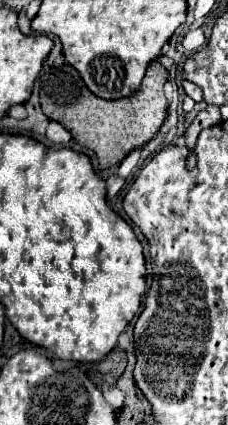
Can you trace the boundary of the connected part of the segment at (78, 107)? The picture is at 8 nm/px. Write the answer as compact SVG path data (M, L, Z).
M153 60L141 88L133 96L121 100L101 100L99 96L89 94L75 68L69 64L59 68L53 66L41 74L41 108L49 120L63 124L81 146L91 148L97 154L101 168L111 168L119 164L133 148L141 148L159 132L167 116L167 98L163 92L165 82L167 70Z

